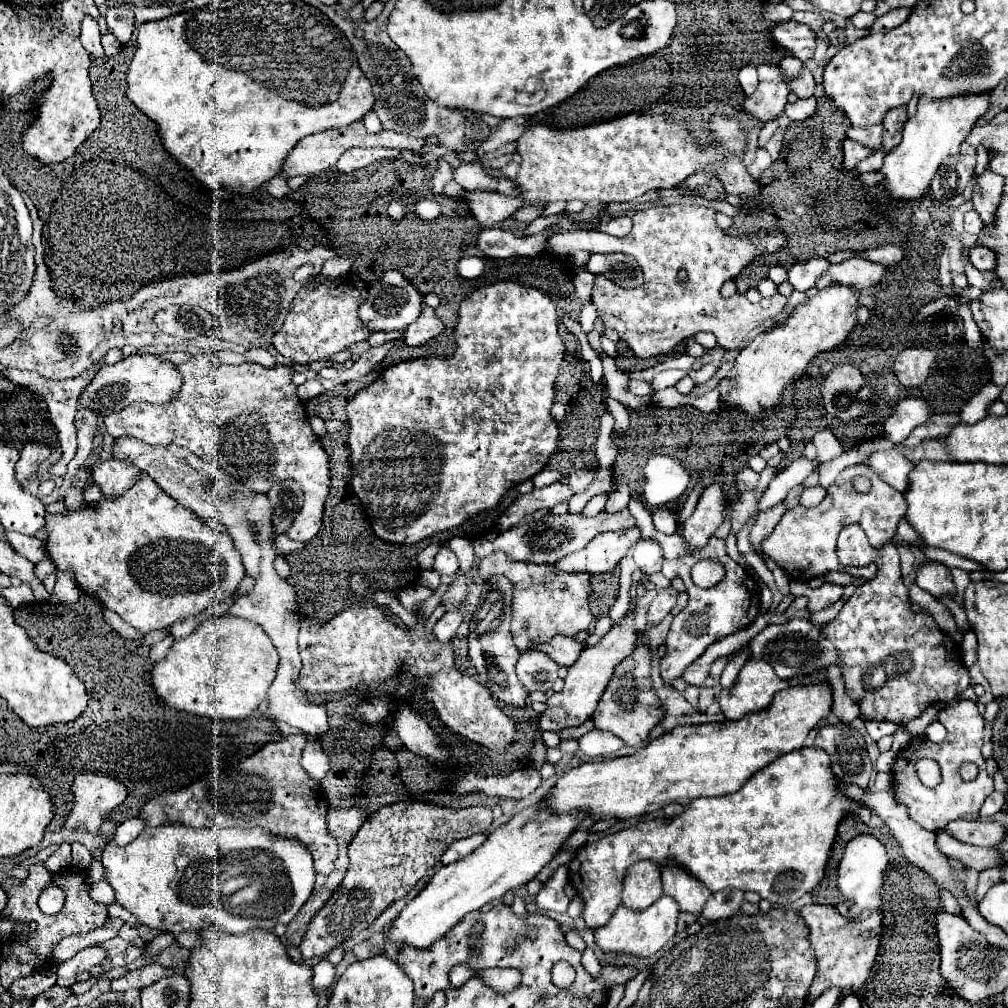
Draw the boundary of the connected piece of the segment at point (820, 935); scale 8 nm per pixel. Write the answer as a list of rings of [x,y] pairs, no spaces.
[[[817,904],[805,906],[799,912],[811,930],[809,940],[817,952],[817,976],[809,988],[809,1002],[817,1000],[819,994],[831,986],[841,986],[845,992],[857,992],[867,982],[877,956],[883,928],[883,920],[879,918],[881,914],[873,912],[867,920],[850,921],[843,918],[835,906]]]

